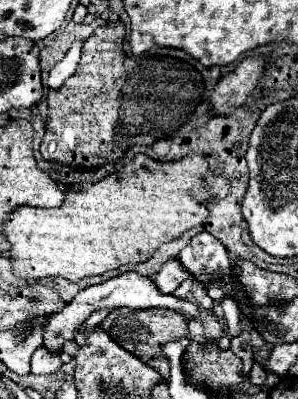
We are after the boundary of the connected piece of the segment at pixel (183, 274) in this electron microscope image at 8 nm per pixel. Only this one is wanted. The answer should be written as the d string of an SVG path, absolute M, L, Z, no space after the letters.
M175 257L175 259L169 259L163 267L161 267L161 271L155 275L155 283L157 283L157 287L159 287L159 291L161 293L173 293L175 291L175 287L179 285L179 283L183 283L185 279L189 279L191 275L189 275L189 271L185 271L185 267L179 263L179 259Z

